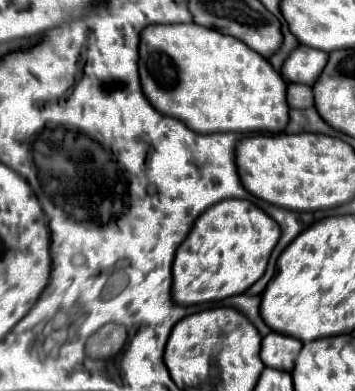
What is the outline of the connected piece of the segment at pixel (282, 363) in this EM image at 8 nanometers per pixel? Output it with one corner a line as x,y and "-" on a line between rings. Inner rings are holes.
270,332
266,338
262,338
260,358
262,358
264,366
268,366
268,368
290,372
300,348
302,348
300,340
278,334
278,332

